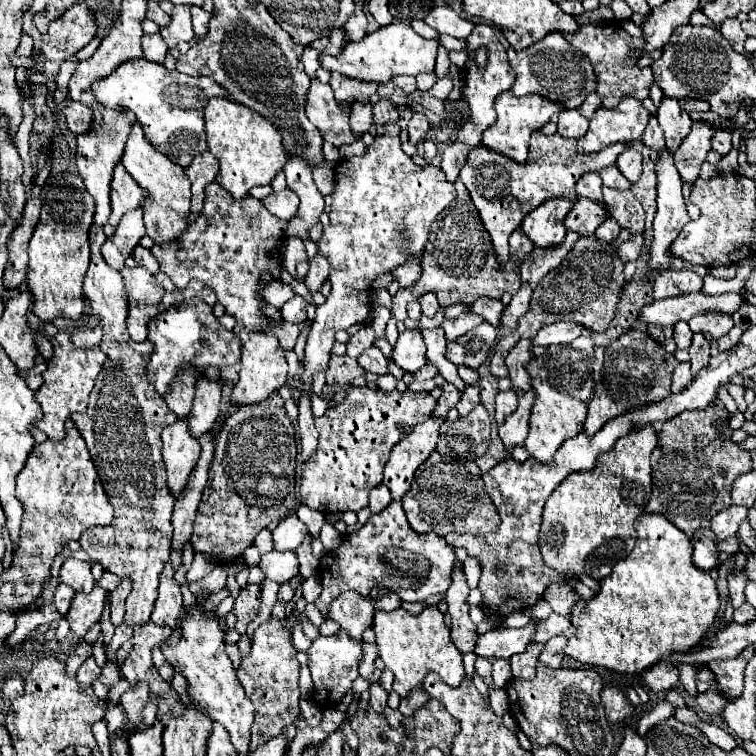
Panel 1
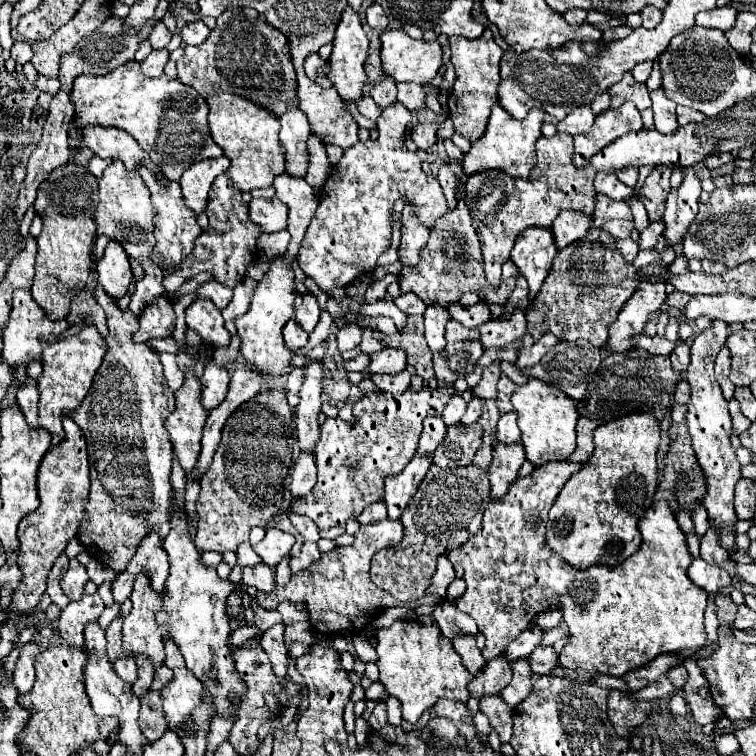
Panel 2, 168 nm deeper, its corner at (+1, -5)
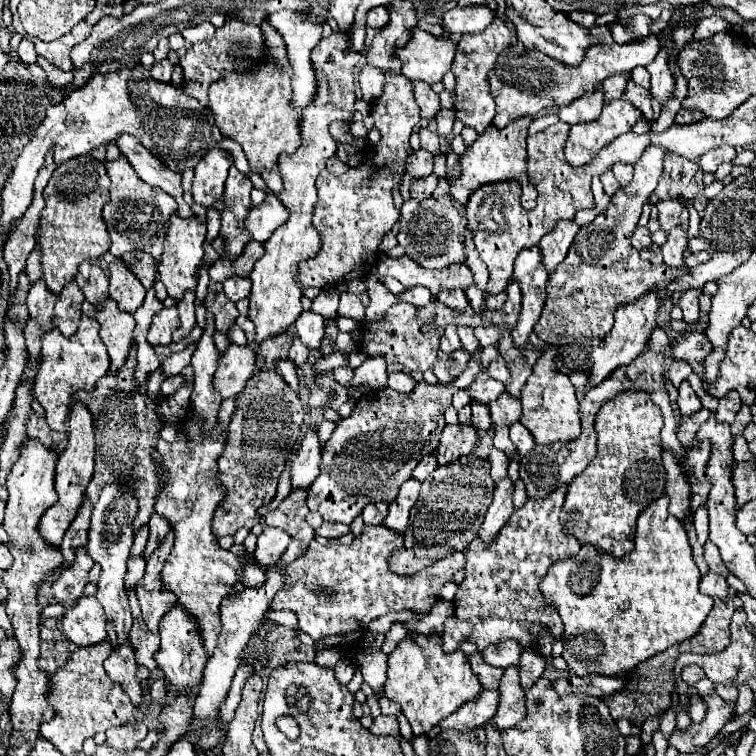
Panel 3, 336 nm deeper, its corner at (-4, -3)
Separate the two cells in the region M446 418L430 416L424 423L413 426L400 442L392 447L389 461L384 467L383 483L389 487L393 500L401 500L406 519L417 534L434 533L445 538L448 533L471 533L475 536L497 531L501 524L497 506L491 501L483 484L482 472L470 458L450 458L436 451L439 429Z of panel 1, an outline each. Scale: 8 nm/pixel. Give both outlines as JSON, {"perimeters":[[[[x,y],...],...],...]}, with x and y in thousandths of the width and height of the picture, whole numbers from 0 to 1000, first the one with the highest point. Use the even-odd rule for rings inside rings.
{"perimeters":[[[[569,550],[561,560],[546,563],[529,585],[519,591],[508,618],[507,639],[515,644],[520,661],[530,661],[545,644],[552,619],[577,595],[581,567],[590,553]]],[[[577,595],[552,619],[545,644],[530,659],[537,687],[552,706],[574,705],[586,712],[597,704],[639,709],[657,702],[663,683],[649,661],[628,608],[595,606]]]]}

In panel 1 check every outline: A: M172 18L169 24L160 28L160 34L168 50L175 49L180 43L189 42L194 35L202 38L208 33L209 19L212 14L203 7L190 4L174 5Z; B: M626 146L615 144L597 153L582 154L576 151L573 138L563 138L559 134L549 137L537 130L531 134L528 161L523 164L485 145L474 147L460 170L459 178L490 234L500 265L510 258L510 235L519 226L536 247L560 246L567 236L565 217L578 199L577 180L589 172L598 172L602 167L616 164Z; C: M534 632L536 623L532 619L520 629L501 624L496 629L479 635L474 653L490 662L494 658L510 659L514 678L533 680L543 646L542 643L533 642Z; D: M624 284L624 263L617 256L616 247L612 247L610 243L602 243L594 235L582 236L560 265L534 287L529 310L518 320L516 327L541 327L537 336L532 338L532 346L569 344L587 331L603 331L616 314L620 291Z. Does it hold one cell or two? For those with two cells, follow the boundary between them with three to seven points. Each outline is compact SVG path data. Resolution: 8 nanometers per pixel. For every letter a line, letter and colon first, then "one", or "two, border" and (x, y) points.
A: two, border (190, 5), (191, 26), (195, 34)
B: two, border (575, 200), (568, 197), (548, 198), (535, 206), (522, 219), (520, 225)
C: two, border (532, 642), (523, 651), (513, 654), (509, 658)
D: two, border (541, 328), (559, 320), (573, 320), (587, 330)

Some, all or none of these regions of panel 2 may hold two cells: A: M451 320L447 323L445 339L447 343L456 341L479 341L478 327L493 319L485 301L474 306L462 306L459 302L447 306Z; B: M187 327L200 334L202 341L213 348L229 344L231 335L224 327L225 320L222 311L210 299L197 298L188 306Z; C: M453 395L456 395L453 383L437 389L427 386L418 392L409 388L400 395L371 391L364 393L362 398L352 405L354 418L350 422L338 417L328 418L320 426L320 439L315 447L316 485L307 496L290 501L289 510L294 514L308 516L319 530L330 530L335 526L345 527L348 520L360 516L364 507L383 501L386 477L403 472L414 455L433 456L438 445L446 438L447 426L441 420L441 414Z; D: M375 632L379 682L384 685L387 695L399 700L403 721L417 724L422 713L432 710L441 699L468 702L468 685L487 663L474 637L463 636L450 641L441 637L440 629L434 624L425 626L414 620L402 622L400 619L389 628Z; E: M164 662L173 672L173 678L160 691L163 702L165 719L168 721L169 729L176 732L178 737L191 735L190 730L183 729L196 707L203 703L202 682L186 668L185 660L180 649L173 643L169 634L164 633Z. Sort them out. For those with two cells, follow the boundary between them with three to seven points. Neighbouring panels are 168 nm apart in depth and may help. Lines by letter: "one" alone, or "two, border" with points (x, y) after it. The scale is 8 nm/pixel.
A: two, border (451, 320), (455, 319), (466, 327), (477, 328)
B: one
C: two, border (440, 417), (429, 416), (422, 423), (422, 430), (416, 449), (417, 454)
D: two, border (452, 641), (453, 649), (464, 667), (473, 676)
E: one

